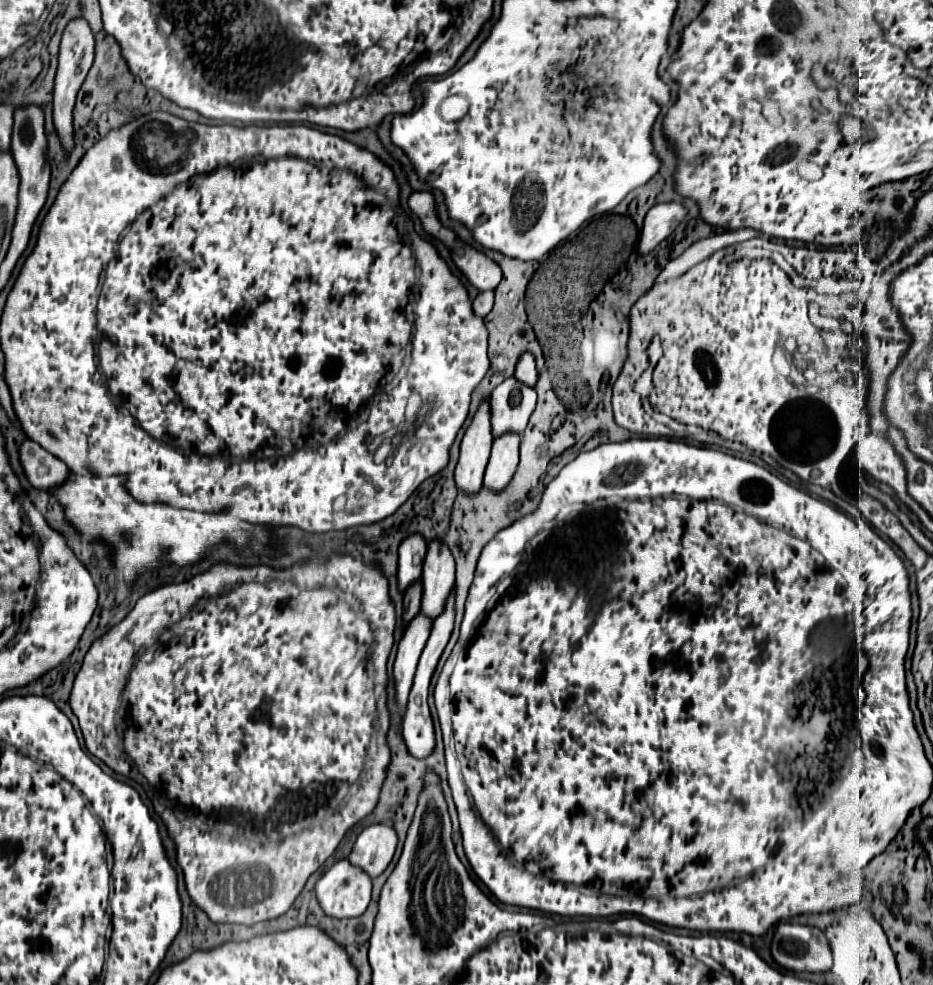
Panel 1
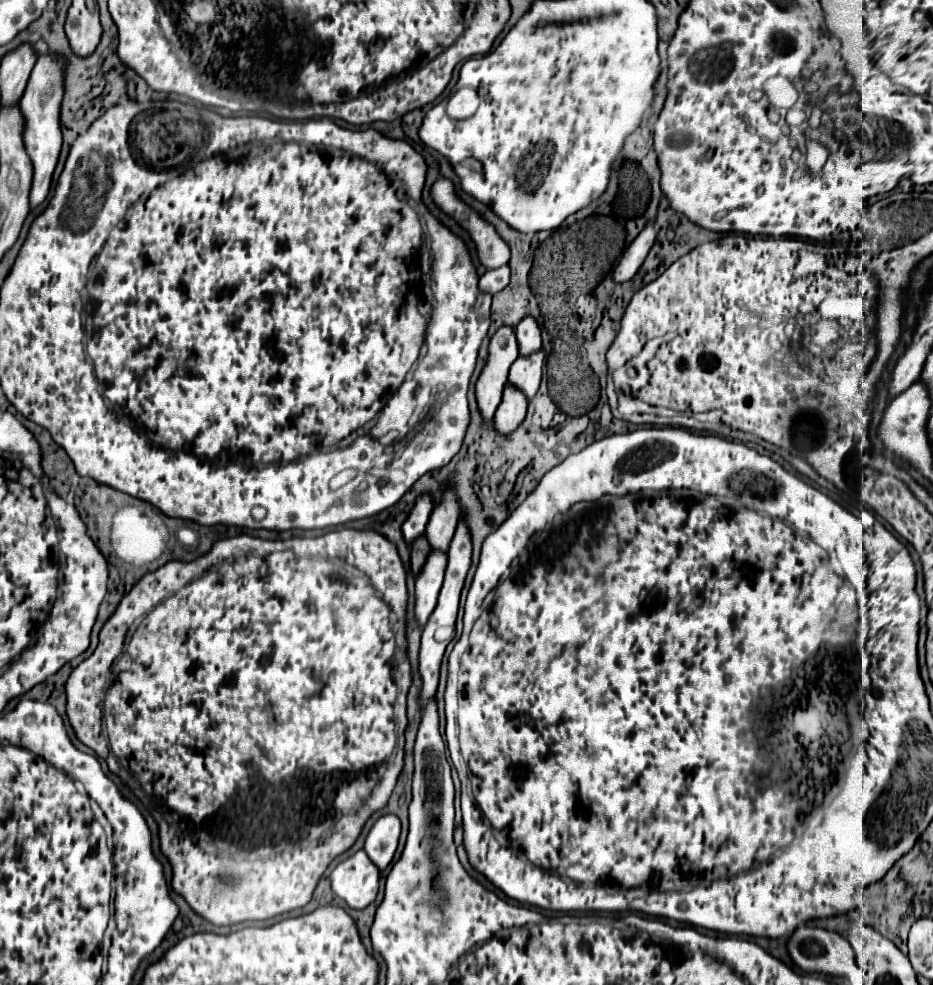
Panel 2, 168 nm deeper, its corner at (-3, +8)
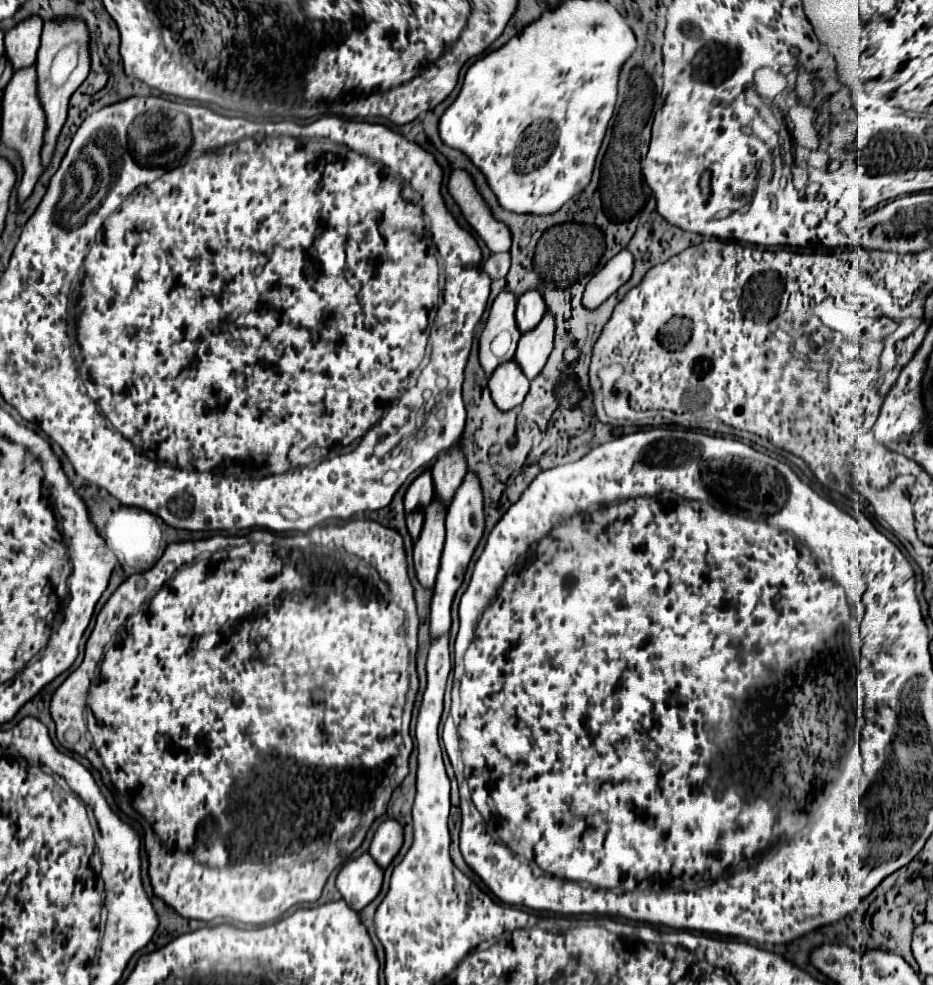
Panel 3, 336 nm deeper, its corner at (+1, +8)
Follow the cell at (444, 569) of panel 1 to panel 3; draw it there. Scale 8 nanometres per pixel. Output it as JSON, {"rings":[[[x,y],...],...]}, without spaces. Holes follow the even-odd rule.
{"rings":[[[456,446],[442,452],[438,462],[432,466],[432,480],[434,480],[434,494],[442,502],[444,508],[450,506],[458,486],[462,484],[468,468],[464,464],[464,456],[456,452]]]}

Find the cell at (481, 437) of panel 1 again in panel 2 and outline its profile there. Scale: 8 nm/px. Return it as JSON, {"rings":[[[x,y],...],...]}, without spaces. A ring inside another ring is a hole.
{"rings":[[[500,326],[488,344],[488,360],[476,382],[476,398],[480,412],[486,420],[494,418],[494,412],[502,400],[502,390],[508,380],[508,368],[518,358],[518,342],[512,326]]]}

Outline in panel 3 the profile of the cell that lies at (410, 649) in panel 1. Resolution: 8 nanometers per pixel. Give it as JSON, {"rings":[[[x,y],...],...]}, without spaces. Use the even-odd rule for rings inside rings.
{"rings":[[[436,498],[428,508],[424,508],[424,528],[414,544],[414,568],[416,578],[422,584],[422,588],[430,590],[434,588],[436,574],[440,570],[440,556],[444,548],[444,518],[436,516]]]}

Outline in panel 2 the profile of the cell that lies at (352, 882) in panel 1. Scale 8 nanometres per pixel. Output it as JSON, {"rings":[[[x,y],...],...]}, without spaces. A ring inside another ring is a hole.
{"rings":[[[358,850],[334,868],[330,880],[336,896],[340,896],[350,908],[362,910],[376,900],[380,870],[372,864],[364,850]]]}

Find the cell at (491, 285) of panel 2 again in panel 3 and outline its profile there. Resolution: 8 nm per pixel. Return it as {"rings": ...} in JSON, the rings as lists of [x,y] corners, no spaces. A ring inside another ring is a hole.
{"rings":[[[504,252],[504,254],[496,254],[496,256],[490,256],[490,260],[484,264],[484,272],[492,278],[492,280],[500,280],[508,274],[510,270],[510,254]]]}

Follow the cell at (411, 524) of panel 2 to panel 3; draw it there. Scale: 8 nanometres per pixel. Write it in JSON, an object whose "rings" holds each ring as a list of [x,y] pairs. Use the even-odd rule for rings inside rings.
{"rings":[[[430,470],[420,474],[408,488],[406,496],[404,496],[404,508],[406,508],[406,514],[412,514],[412,512],[418,512],[418,510],[424,510],[430,502],[432,502],[432,476],[430,476]]]}

